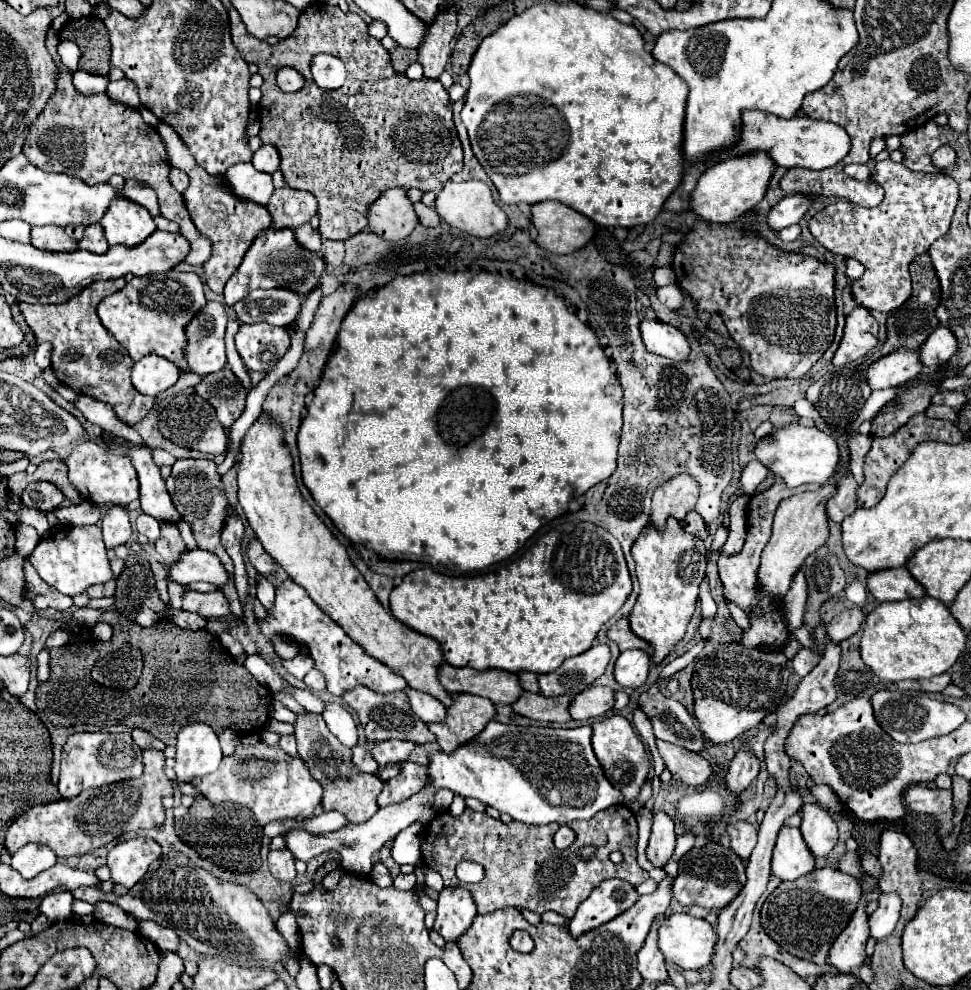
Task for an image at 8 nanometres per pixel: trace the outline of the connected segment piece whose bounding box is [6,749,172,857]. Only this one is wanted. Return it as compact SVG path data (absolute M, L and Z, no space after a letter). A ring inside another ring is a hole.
M144 749L144 773L138 779L82 791L72 799L60 799L28 809L6 833L6 851L14 853L26 843L52 847L58 857L86 855L126 833L152 829L164 823L162 797L172 795L172 781L164 775L164 755L158 749Z

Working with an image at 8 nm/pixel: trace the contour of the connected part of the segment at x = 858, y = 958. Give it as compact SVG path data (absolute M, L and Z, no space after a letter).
M874 889L868 895L862 895L860 905L854 917L850 919L848 927L838 935L838 939L830 947L828 961L840 973L854 973L866 961L866 941L870 937L870 931L868 931L868 915L864 913L864 907L868 901L876 901L876 899L878 899L878 889Z

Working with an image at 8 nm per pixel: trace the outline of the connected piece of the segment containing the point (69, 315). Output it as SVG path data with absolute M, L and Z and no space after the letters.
M124 277L110 281L96 281L82 289L80 295L68 299L60 305L30 305L20 303L20 311L34 331L36 343L52 345L52 369L62 385L68 385L76 393L92 395L98 401L104 401L114 407L120 421L128 425L136 425L142 421L148 411L154 407L154 399L140 395L130 383L130 371L134 361L128 351L104 329L96 315L98 303L110 293L124 287Z

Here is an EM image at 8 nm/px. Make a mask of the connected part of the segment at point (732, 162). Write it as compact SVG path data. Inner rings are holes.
M760 149L746 153L742 157L734 155L730 159L708 165L708 169L704 169L704 173L698 179L698 187L692 193L690 207L702 219L708 219L712 223L730 223L746 211L754 209L764 199L774 171L776 163L768 153L764 155L764 151Z

